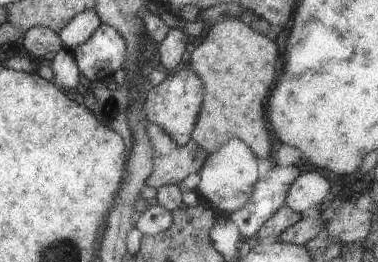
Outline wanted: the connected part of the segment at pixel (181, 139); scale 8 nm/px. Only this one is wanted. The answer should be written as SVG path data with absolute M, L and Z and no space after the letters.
M182 68L178 72L168 74L163 82L154 86L145 96L143 111L147 121L158 124L167 134L182 147L192 139L193 128L200 116L204 102L205 85L197 74L190 68Z

